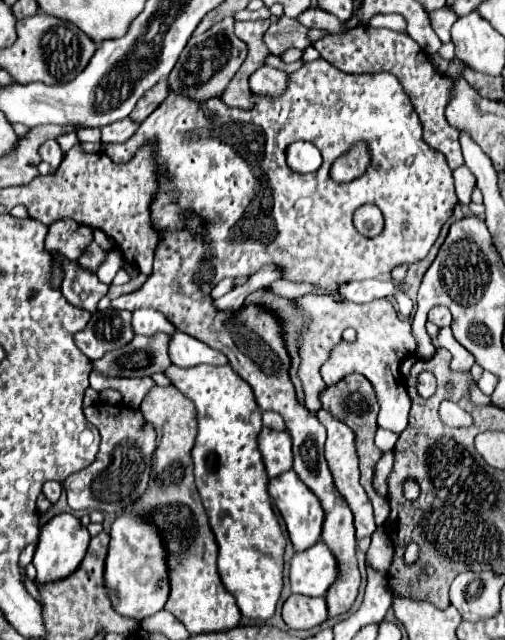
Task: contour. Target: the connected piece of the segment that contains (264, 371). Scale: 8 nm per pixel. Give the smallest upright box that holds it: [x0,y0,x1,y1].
[102,59,456,617]

